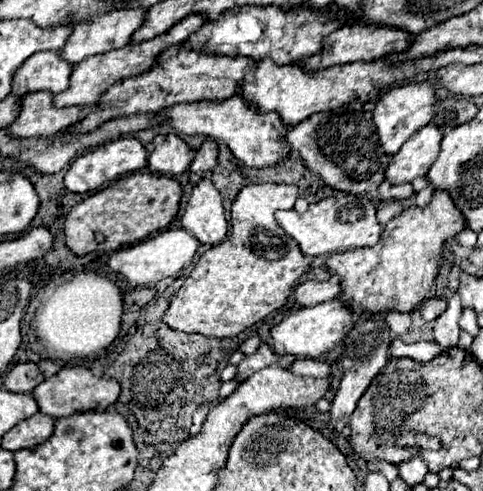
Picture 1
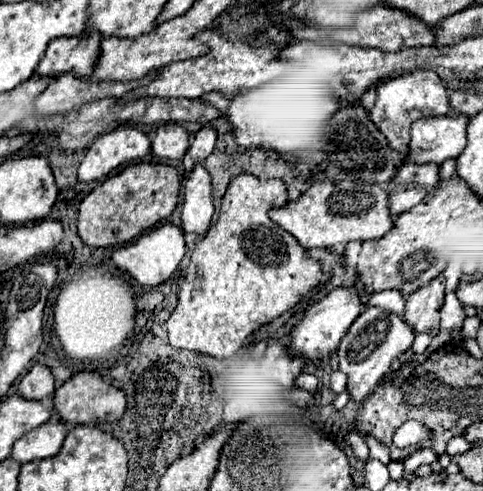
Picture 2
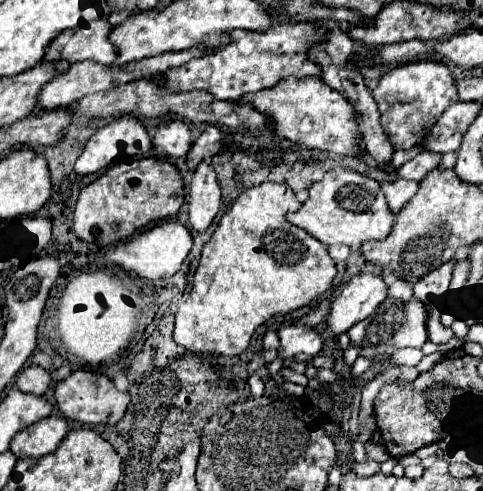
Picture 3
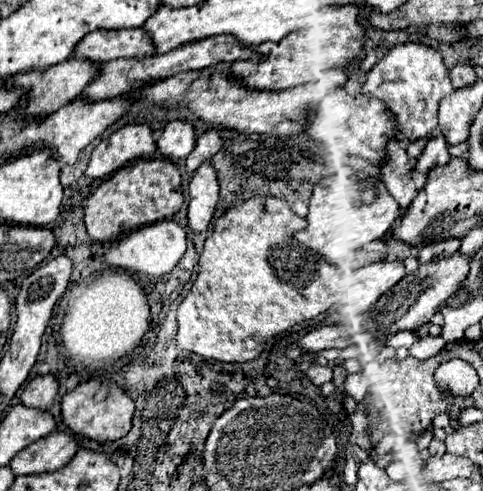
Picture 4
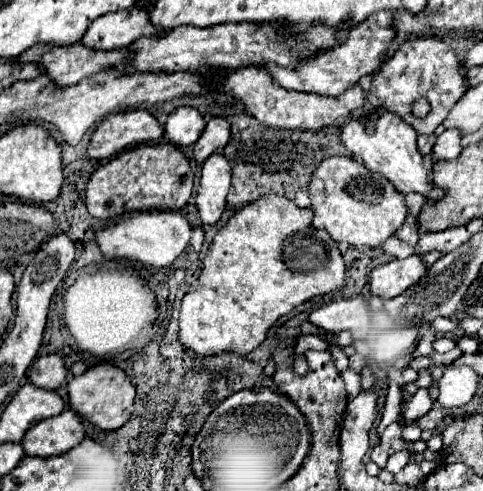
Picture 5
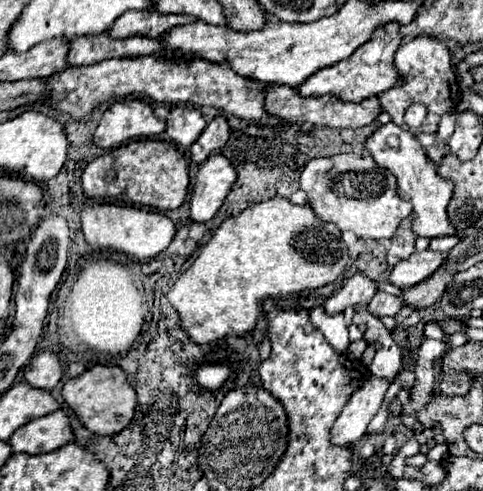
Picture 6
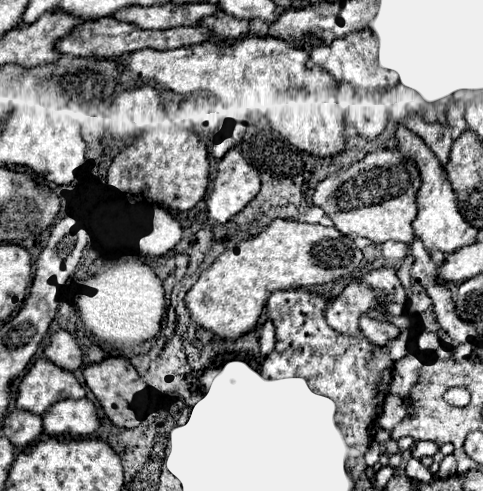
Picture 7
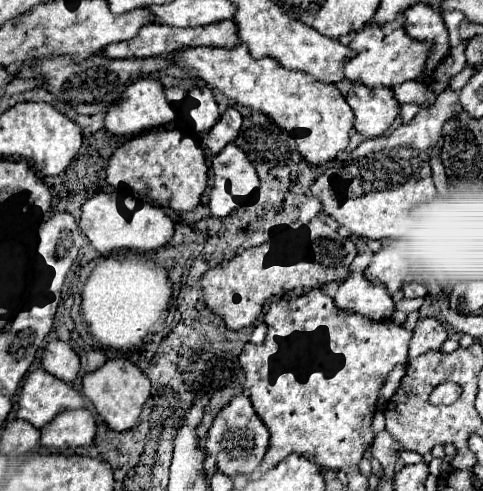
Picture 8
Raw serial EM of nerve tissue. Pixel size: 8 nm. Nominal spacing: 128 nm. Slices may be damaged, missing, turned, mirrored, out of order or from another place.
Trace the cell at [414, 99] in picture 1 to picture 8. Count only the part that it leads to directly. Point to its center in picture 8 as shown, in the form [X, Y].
[424, 24]

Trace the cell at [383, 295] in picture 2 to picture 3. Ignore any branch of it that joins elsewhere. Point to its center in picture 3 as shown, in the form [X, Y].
[401, 290]

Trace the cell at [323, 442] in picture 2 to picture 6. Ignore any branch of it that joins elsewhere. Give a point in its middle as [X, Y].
[245, 444]

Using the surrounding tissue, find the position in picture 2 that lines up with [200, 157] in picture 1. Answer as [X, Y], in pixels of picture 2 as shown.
[194, 148]

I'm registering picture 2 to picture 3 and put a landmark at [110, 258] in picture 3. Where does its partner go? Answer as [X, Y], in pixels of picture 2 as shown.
[112, 256]

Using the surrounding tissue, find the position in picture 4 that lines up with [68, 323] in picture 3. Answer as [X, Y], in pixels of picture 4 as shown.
[69, 333]

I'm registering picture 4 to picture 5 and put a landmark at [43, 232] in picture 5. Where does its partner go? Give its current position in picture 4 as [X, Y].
[48, 245]

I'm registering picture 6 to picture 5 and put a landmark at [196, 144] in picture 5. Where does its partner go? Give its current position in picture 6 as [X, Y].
[189, 148]

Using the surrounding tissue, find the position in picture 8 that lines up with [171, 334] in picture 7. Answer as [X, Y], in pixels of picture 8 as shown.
[172, 326]

